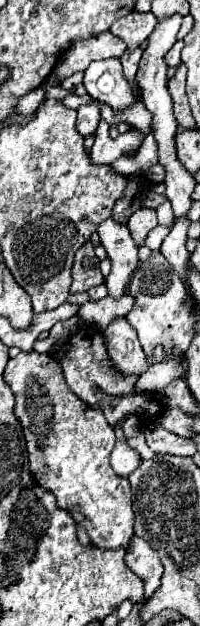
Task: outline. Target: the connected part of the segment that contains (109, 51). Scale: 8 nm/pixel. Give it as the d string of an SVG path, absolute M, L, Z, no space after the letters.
M104 32L98 36L90 36L86 40L74 42L70 50L62 56L58 66L54 68L54 76L64 80L72 76L74 72L86 70L90 62L94 60L106 60L106 58L120 58L126 50L126 42L114 36L112 32Z

